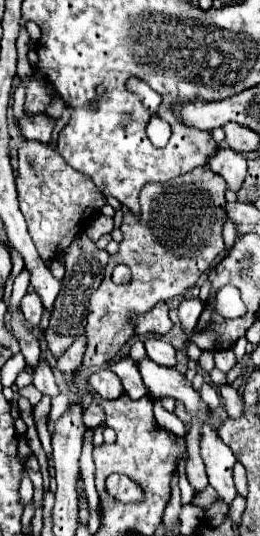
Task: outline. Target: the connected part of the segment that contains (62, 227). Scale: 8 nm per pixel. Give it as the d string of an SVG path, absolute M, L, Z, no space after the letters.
M20 140L18 144L16 188L20 210L28 222L28 232L42 260L58 258L80 232L84 218L94 212L98 214L106 204L106 198L88 176L66 164L50 144L38 144L32 140Z

